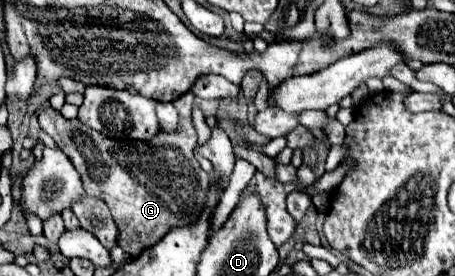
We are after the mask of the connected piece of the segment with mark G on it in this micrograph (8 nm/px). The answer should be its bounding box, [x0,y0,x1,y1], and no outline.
[39,91,211,255]

